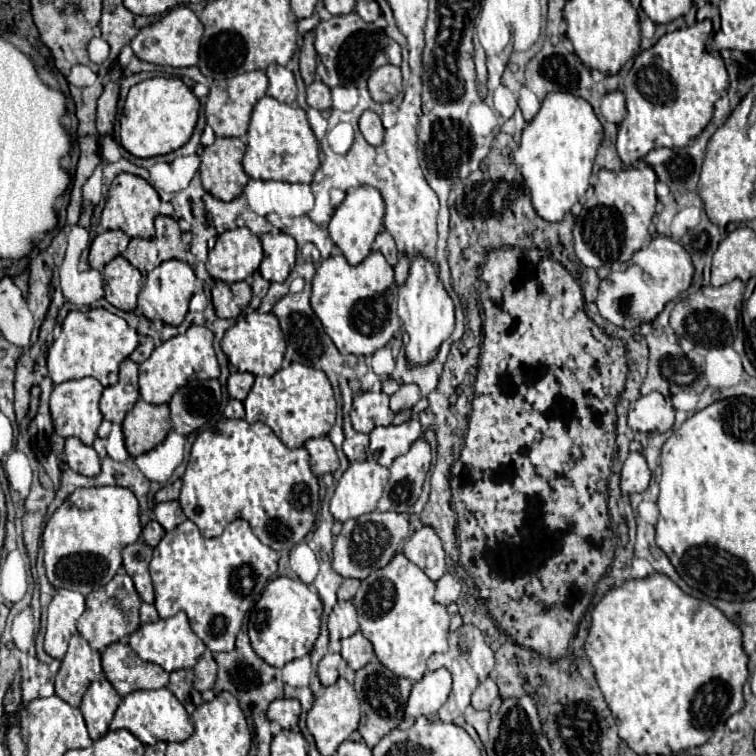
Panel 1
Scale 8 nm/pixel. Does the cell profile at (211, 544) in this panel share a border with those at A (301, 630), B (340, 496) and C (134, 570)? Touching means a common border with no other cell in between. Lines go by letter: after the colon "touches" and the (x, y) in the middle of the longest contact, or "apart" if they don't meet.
A: touches (262, 592)
B: apart
C: touches (150, 575)

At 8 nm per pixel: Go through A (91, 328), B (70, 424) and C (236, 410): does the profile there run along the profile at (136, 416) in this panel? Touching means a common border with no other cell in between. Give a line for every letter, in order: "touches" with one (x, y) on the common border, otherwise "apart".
A: apart
B: apart
C: apart

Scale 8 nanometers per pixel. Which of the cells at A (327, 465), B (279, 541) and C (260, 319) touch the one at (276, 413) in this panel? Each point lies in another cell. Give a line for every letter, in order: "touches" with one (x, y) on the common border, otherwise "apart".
A: touches (313, 437)
B: touches (273, 432)
C: touches (269, 375)

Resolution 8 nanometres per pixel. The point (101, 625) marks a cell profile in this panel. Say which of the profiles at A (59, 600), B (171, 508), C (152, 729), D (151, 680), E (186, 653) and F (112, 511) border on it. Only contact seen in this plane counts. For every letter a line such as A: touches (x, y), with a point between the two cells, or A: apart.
A: touches (81, 615)
B: apart
C: apart
D: touches (113, 643)
E: touches (133, 631)
F: touches (102, 585)

